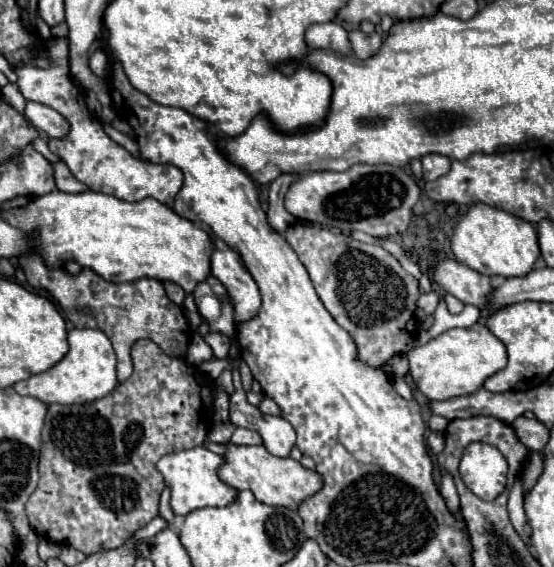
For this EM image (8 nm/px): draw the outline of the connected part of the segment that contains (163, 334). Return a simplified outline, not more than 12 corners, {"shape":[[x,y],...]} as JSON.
{"shape":[[19,257],[75,327],[101,329],[131,375],[129,349],[151,339],[183,359],[191,329],[159,279],[109,283]]}

